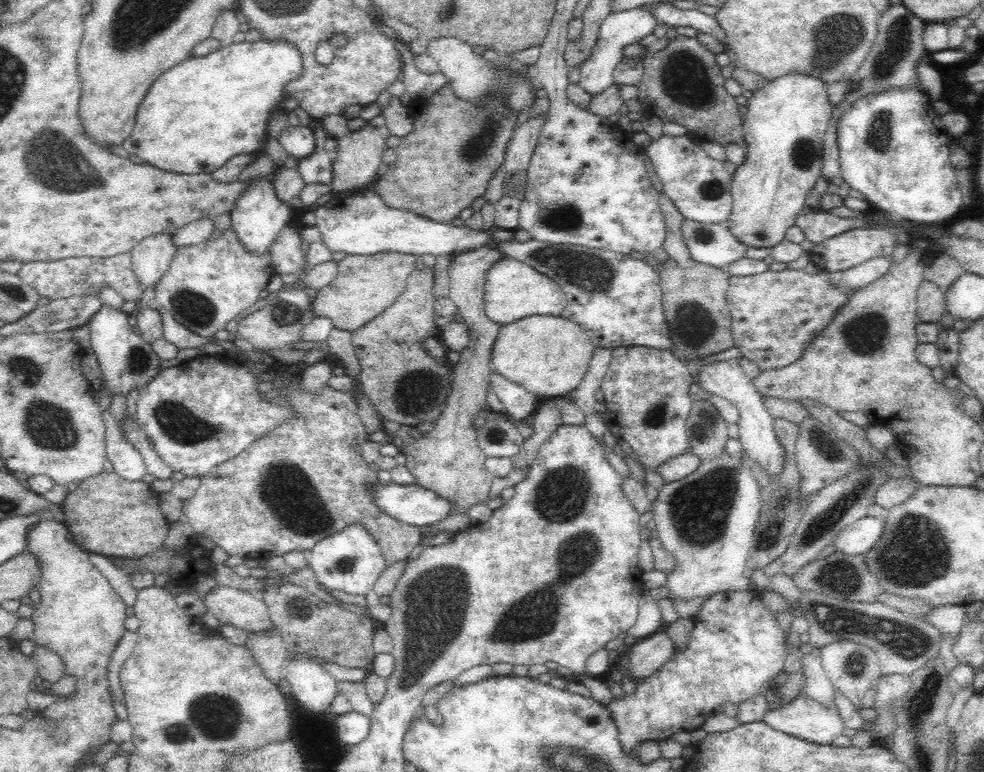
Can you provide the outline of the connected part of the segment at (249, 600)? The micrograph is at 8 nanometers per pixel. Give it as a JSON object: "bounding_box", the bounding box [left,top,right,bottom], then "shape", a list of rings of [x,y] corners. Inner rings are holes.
{"bounding_box":[201,585,275,633],"shape":[[[216,585],[201,599],[206,612],[216,616],[221,624],[240,628],[246,633],[275,630],[266,603],[252,592]]]}

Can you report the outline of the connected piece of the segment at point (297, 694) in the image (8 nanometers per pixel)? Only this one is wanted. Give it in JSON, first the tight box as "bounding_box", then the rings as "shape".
{"bounding_box":[284,654,338,714],"shape":[[[297,654],[290,659],[284,676],[290,683],[292,696],[306,712],[322,714],[330,709],[338,693],[337,681],[322,668],[321,662],[314,662],[308,654]]]}

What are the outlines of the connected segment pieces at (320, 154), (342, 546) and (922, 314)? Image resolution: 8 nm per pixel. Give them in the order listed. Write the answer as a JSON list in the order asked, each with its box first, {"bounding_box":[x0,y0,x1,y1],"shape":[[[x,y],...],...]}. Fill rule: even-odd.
[{"bounding_box":[297,130,333,184],"shape":[[[325,130],[316,133],[316,150],[298,162],[297,168],[304,184],[330,183],[332,181],[333,159],[324,148],[327,135],[328,133]]]},{"bounding_box":[307,525,388,594],"shape":[[[351,525],[348,529],[338,532],[314,546],[307,555],[307,562],[316,575],[317,582],[328,590],[343,590],[348,594],[368,594],[374,588],[374,583],[381,572],[388,567],[375,538],[360,527]]]},{"bounding_box":[917,280,946,322],"shape":[[[924,280],[917,291],[918,322],[938,322],[946,310],[945,294],[940,288]]]}]

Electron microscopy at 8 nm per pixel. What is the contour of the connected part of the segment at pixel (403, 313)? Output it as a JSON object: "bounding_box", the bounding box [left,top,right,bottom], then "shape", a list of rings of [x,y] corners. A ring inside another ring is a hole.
{"bounding_box":[351,267,452,428],"shape":[[[425,267],[414,269],[406,280],[406,291],[382,314],[372,318],[370,322],[366,322],[364,326],[351,331],[351,341],[360,361],[361,373],[358,377],[359,384],[362,385],[362,394],[370,400],[374,410],[382,420],[390,420],[397,422],[401,427],[414,428],[421,422],[436,422],[444,408],[452,382],[452,364],[448,359],[437,359],[426,353],[426,349],[420,344],[423,339],[437,337],[439,329],[434,324],[434,268]]]}

